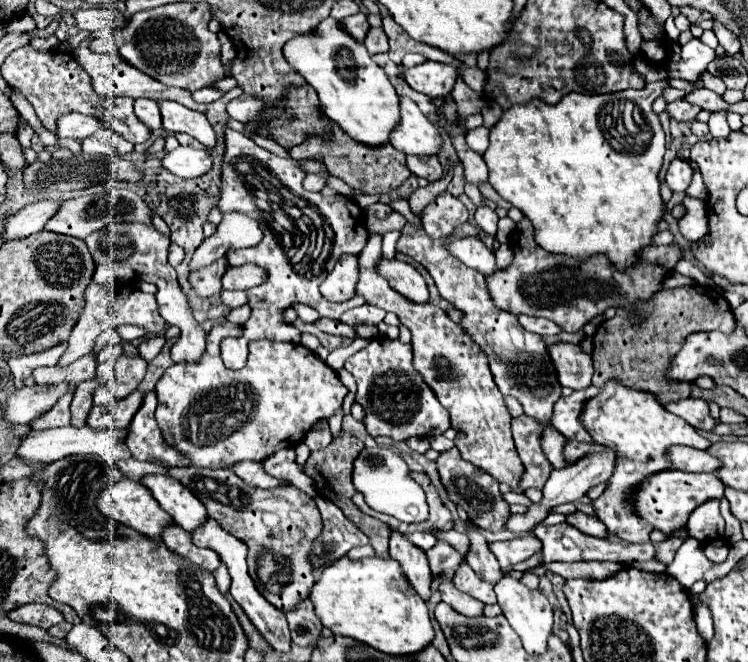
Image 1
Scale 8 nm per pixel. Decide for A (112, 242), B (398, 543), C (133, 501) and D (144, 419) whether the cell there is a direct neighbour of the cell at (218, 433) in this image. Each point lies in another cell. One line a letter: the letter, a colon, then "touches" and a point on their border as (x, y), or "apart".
A: touches (197, 359)
B: apart
C: apart
D: touches (156, 409)

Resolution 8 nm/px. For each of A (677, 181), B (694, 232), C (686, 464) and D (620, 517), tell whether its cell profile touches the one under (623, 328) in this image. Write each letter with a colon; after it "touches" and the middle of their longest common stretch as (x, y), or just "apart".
A: apart
B: apart
C: apart
D: touches (635, 389)

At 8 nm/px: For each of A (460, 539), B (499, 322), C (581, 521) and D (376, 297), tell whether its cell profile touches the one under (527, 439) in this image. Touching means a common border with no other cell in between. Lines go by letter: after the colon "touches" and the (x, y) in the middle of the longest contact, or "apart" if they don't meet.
A: apart
B: touches (540, 438)
C: apart
D: touches (517, 453)

